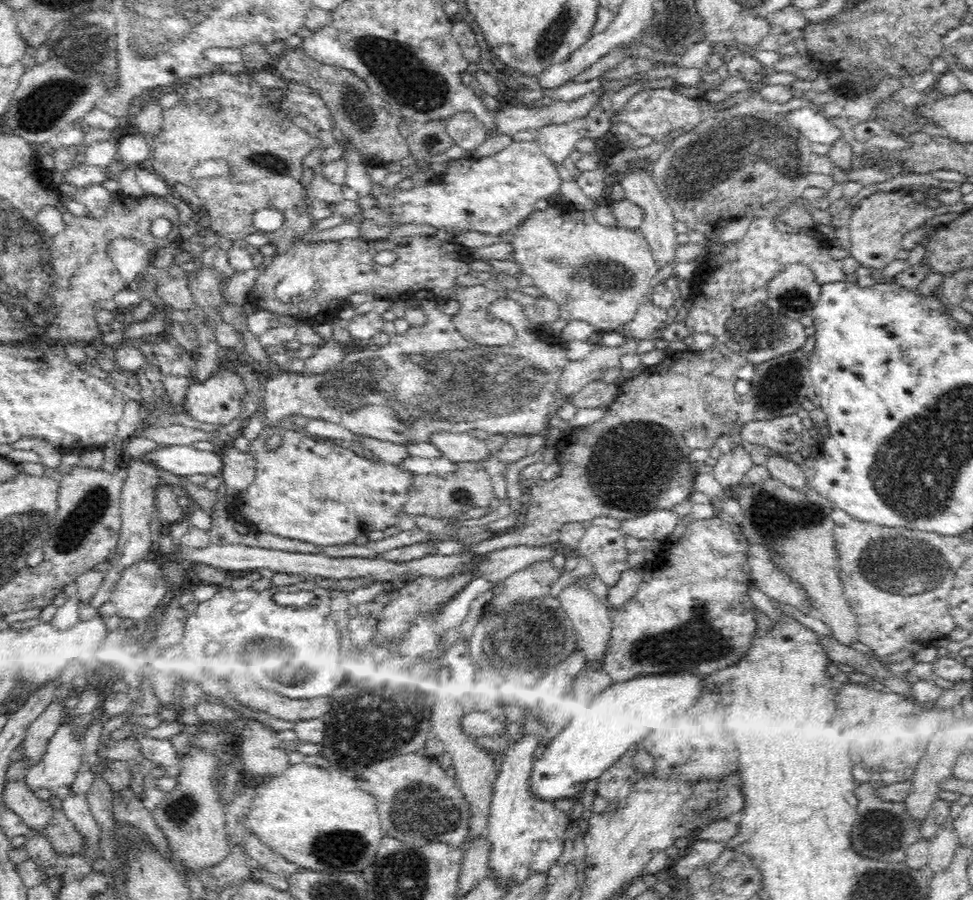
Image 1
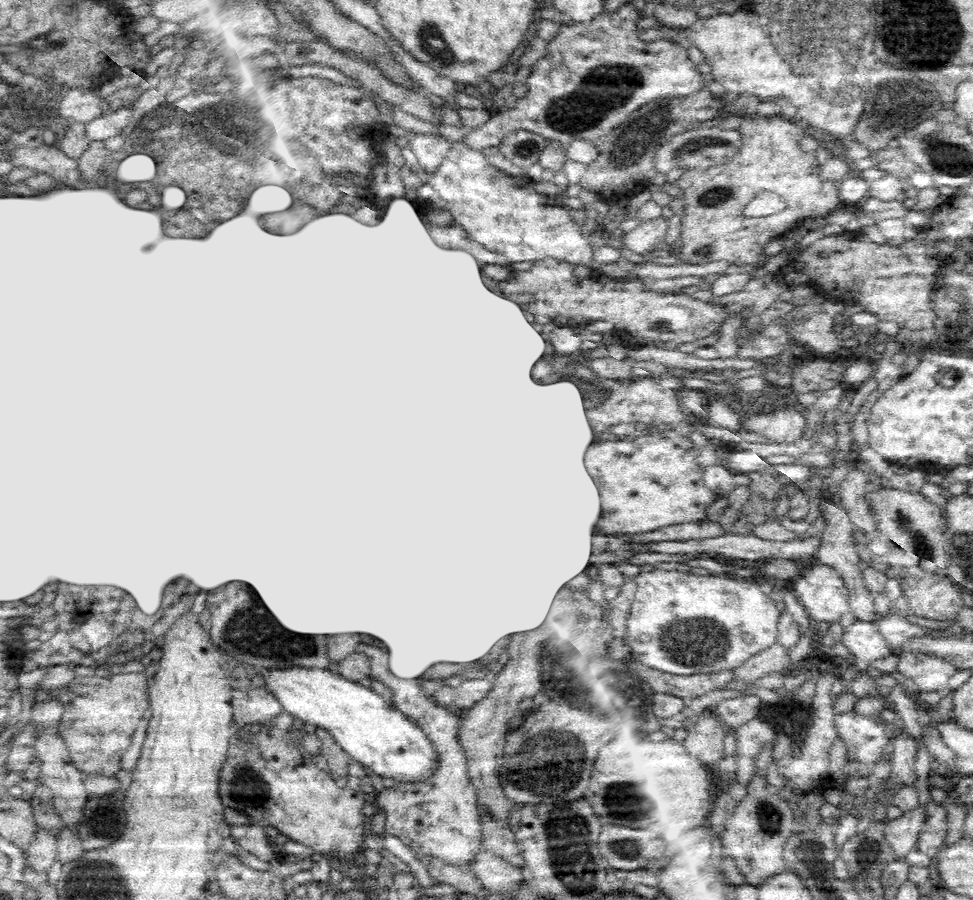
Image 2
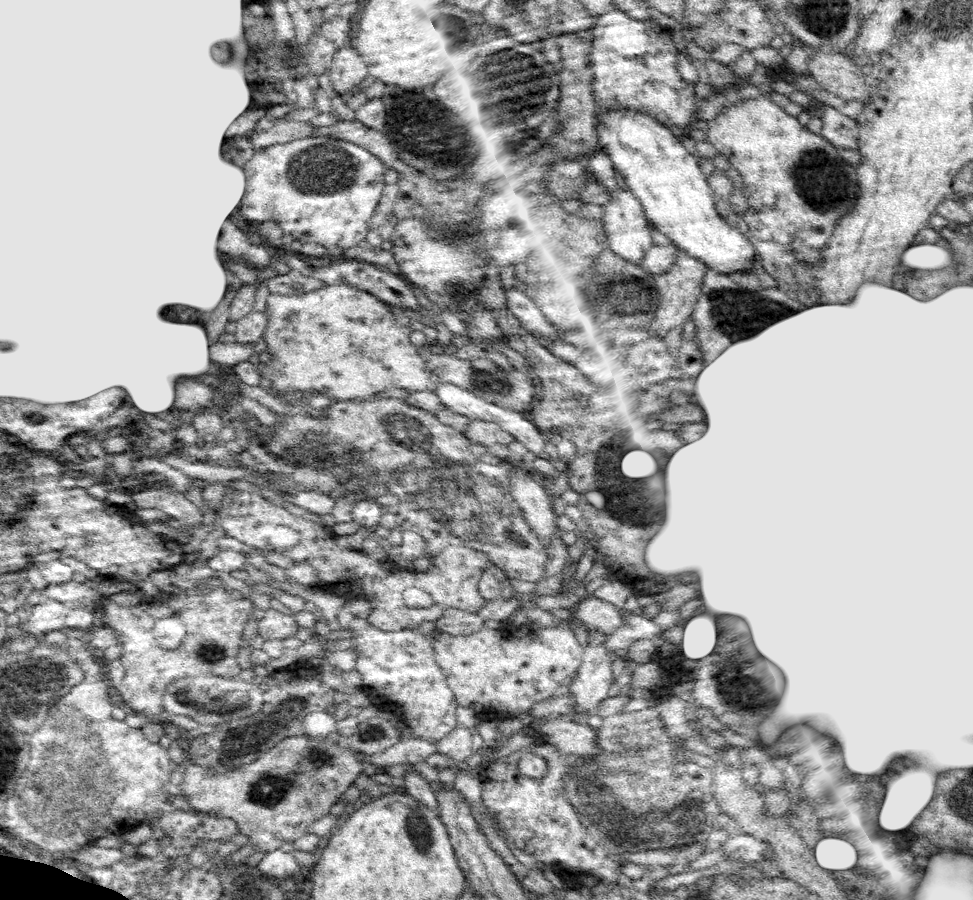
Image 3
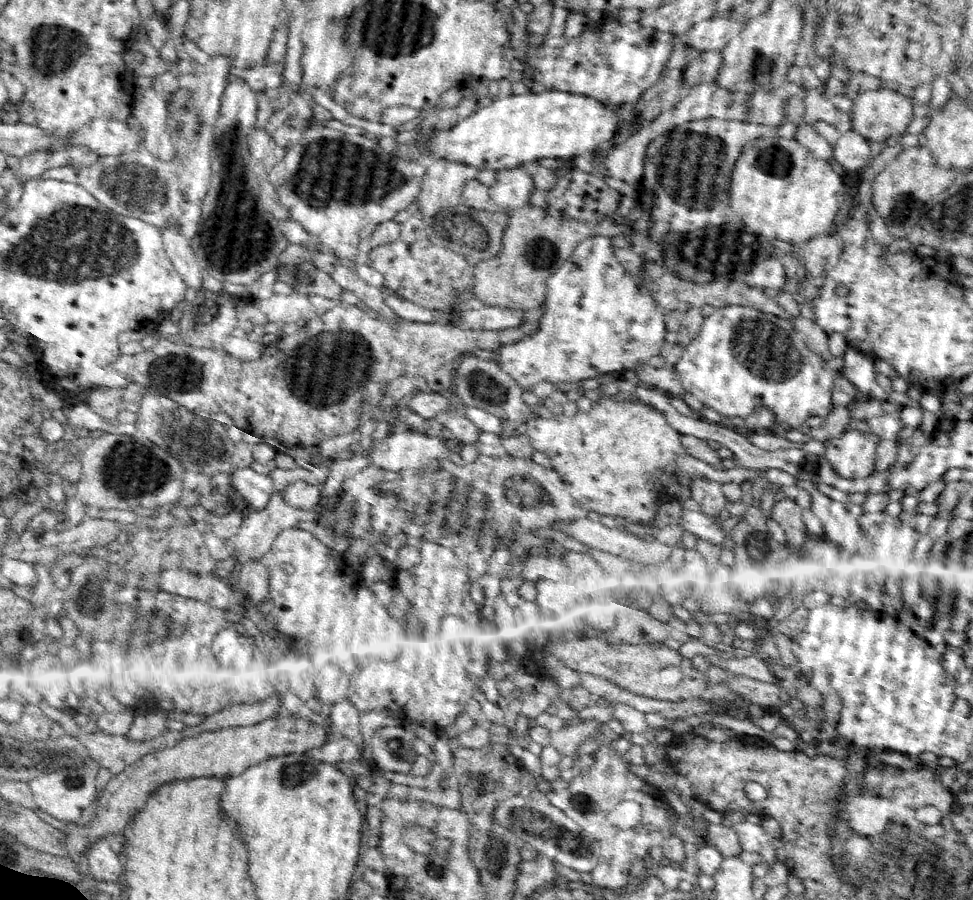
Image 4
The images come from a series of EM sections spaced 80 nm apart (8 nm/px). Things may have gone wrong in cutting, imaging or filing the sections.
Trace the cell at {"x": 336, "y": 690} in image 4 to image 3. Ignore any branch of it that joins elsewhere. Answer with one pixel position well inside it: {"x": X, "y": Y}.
{"x": 457, "y": 744}

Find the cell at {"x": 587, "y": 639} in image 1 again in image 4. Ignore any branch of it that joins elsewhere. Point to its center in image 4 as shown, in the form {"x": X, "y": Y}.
{"x": 442, "y": 185}

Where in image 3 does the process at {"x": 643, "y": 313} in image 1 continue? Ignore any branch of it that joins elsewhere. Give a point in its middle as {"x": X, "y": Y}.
{"x": 603, "y": 616}

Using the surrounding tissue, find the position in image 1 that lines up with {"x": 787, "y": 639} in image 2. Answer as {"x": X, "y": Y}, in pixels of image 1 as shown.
{"x": 169, "y": 643}

